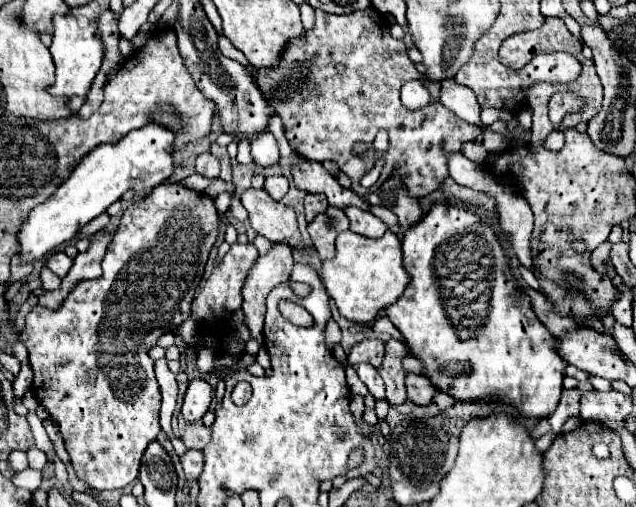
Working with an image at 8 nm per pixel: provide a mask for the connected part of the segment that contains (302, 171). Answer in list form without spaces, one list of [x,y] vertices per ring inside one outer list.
[[[302,158],[298,164],[292,166],[292,178],[298,190],[304,190],[308,194],[324,194],[330,202],[330,206],[346,208],[346,206],[358,206],[362,210],[368,210],[370,204],[354,194],[352,190],[346,190],[338,184],[338,180],[326,172],[326,168],[320,162],[312,162]]]

